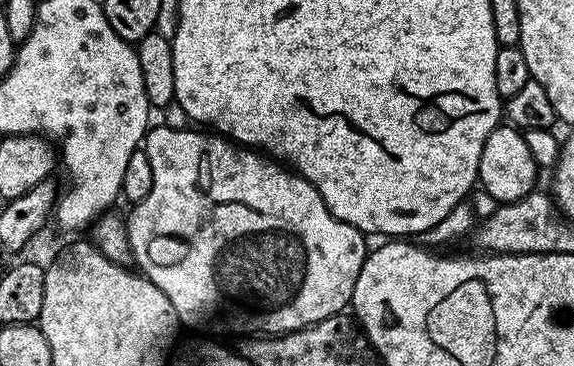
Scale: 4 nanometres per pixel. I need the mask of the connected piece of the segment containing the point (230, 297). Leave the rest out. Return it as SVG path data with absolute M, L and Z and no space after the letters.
M155 125L144 139L144 149L148 161L152 164L152 192L148 192L142 202L133 203L131 210L134 211L128 214L126 231L133 261L138 261L137 269L152 284L156 284L156 288L160 288L164 296L168 296L179 323L186 325L187 322L190 326L223 326L226 330L235 330L238 336L291 334L320 320L328 320L328 316L341 314L351 305L356 276L360 276L360 268L366 263L367 239L362 231L352 228L352 224L344 224L339 218L332 216L320 192L307 178L273 157L217 133L203 132L198 128L177 130L174 126L157 126Z

